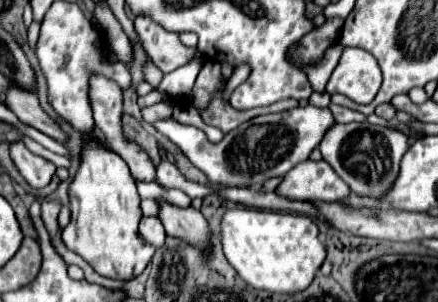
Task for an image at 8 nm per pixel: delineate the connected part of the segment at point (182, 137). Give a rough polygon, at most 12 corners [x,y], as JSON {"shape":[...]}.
{"shape":[[329,108],[265,114],[219,144],[173,118],[153,126],[225,188],[281,178],[335,120]]}

